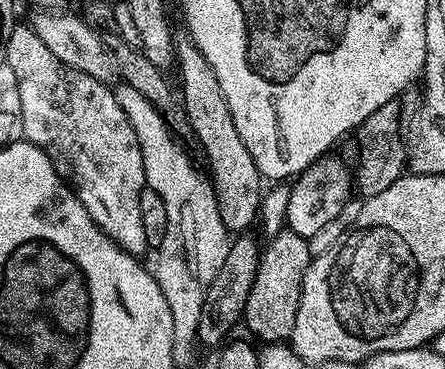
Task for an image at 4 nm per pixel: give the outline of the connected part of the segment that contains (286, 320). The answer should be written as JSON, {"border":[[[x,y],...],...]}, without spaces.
{"border":[[[288,230],[278,232],[269,244],[257,263],[257,276],[253,279],[245,302],[243,317],[245,316],[245,324],[249,327],[248,335],[258,336],[270,346],[290,339],[295,318],[299,314],[303,278],[306,270],[311,267],[311,257],[308,239]]]}

